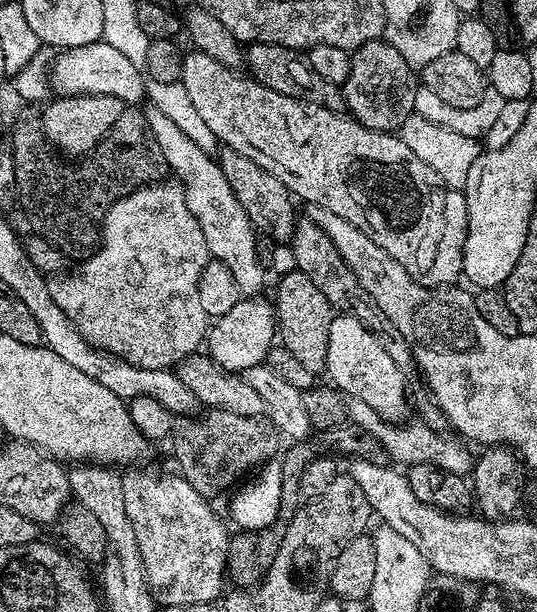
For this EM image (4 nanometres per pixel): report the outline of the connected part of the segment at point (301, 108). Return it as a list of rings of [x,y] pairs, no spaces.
[[[192,49],[189,52],[183,56],[179,82],[184,84],[186,93],[190,93],[190,101],[194,104],[194,109],[198,109],[202,121],[206,121],[210,133],[214,133],[217,140],[225,148],[236,150],[243,157],[250,157],[250,160],[254,161],[255,164],[262,166],[268,173],[272,173],[274,177],[280,178],[282,185],[297,200],[299,200],[298,198],[305,199],[305,204],[330,209],[330,213],[338,213],[338,217],[350,221],[350,225],[358,225],[358,229],[362,229],[362,233],[366,233],[366,237],[370,237],[370,241],[374,241],[374,245],[386,249],[386,253],[390,253],[390,257],[394,257],[394,261],[398,261],[398,265],[402,265],[402,269],[406,269],[406,273],[410,273],[410,277],[414,277],[414,281],[418,281],[427,287],[446,287],[455,284],[461,278],[464,269],[464,242],[466,241],[466,229],[468,228],[468,214],[466,213],[463,190],[449,190],[442,177],[425,161],[416,157],[399,134],[375,131],[357,123],[355,119],[347,114],[332,111],[322,105],[298,101],[294,97],[286,97],[282,93],[274,93],[274,89],[266,89],[258,80],[249,77],[247,74],[214,61],[214,57],[210,57],[205,51]]]

